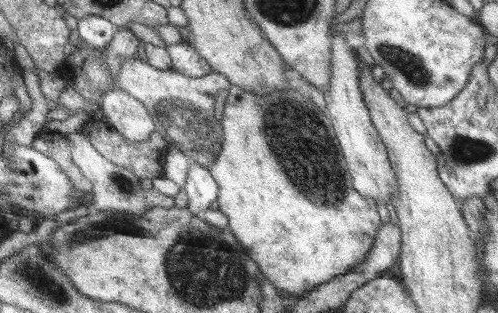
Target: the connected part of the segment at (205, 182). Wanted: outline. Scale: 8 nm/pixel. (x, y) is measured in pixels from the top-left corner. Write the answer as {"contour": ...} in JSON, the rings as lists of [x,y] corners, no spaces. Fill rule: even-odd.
{"contour":[[[191,162],[187,183],[182,190],[188,195],[187,207],[198,216],[217,200],[219,186],[208,167]]]}

